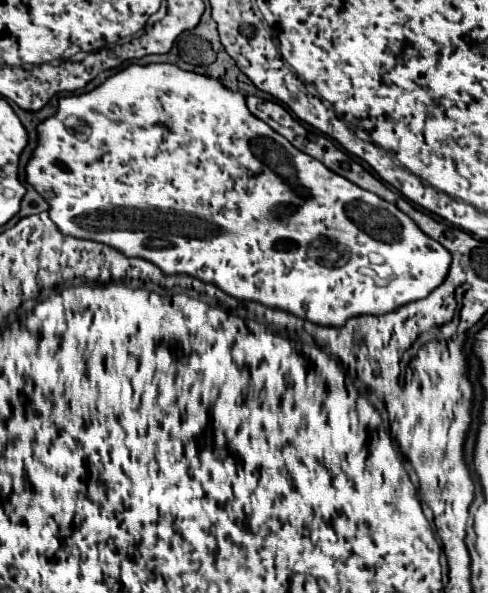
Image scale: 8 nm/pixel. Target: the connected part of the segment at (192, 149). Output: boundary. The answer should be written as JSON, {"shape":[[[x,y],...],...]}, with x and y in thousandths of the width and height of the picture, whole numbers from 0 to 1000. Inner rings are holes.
{"shape":[[[340,106],[262,110],[258,116],[217,133],[205,147],[197,147],[184,157],[127,164],[119,191],[78,211],[78,248],[70,251],[70,261],[57,272],[53,295],[57,309],[102,342],[102,369],[111,369],[127,393],[152,396],[160,403],[225,410],[225,417],[250,423],[262,433],[295,433],[299,440],[320,444],[340,464],[365,460],[406,467],[410,474],[447,481],[455,491],[484,504],[525,508],[545,518],[578,521],[652,548],[697,551],[701,545],[709,545],[709,538],[721,538],[725,531],[783,531],[840,508],[857,508],[873,501],[889,484],[898,484],[898,477],[906,477],[914,457],[922,454],[922,427],[898,406],[881,403],[877,396],[865,396],[857,379],[836,363],[828,363],[811,346],[779,336],[758,322],[738,319],[701,295],[668,285],[643,265],[611,255],[594,238],[586,238],[578,228],[570,228],[561,218],[553,218],[541,204],[525,201],[508,187],[500,160],[488,160],[484,153],[463,153],[443,133],[422,133],[418,126],[398,126]],[[463,238],[484,238],[484,248],[496,248],[496,255],[467,255]]]}

